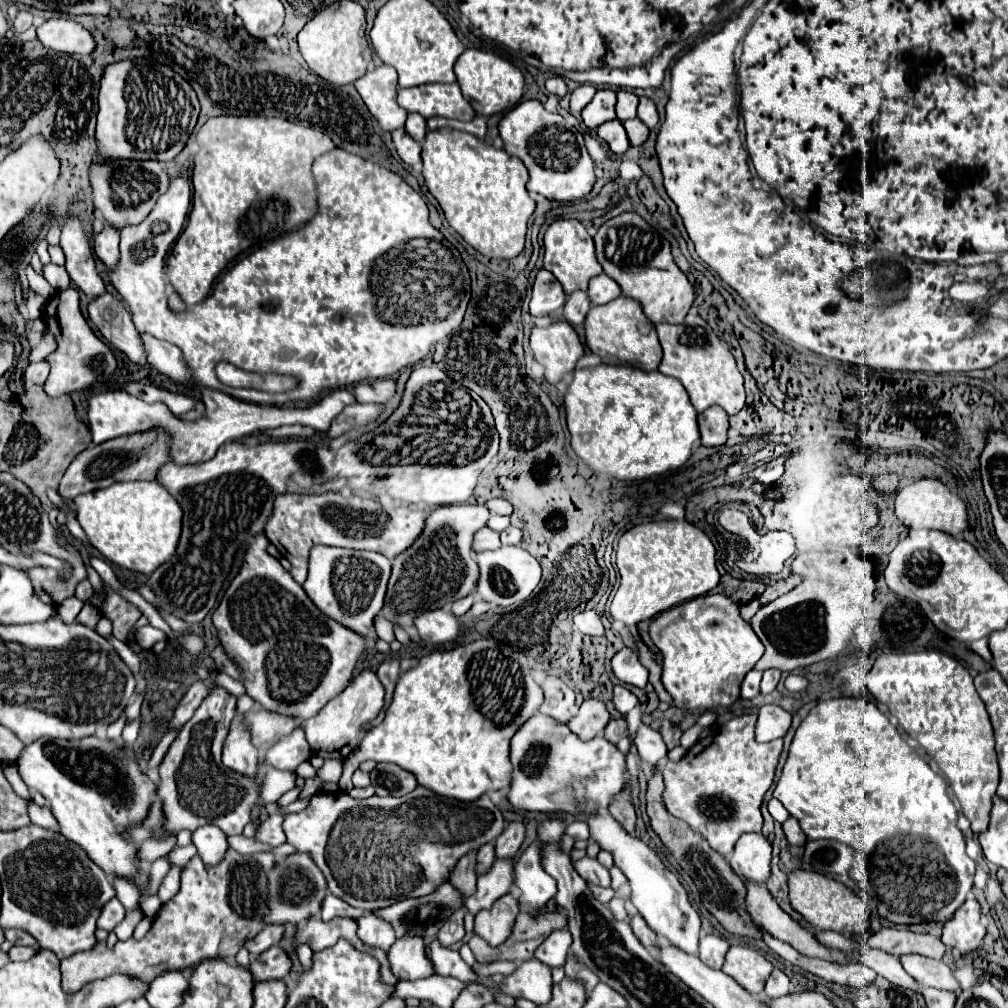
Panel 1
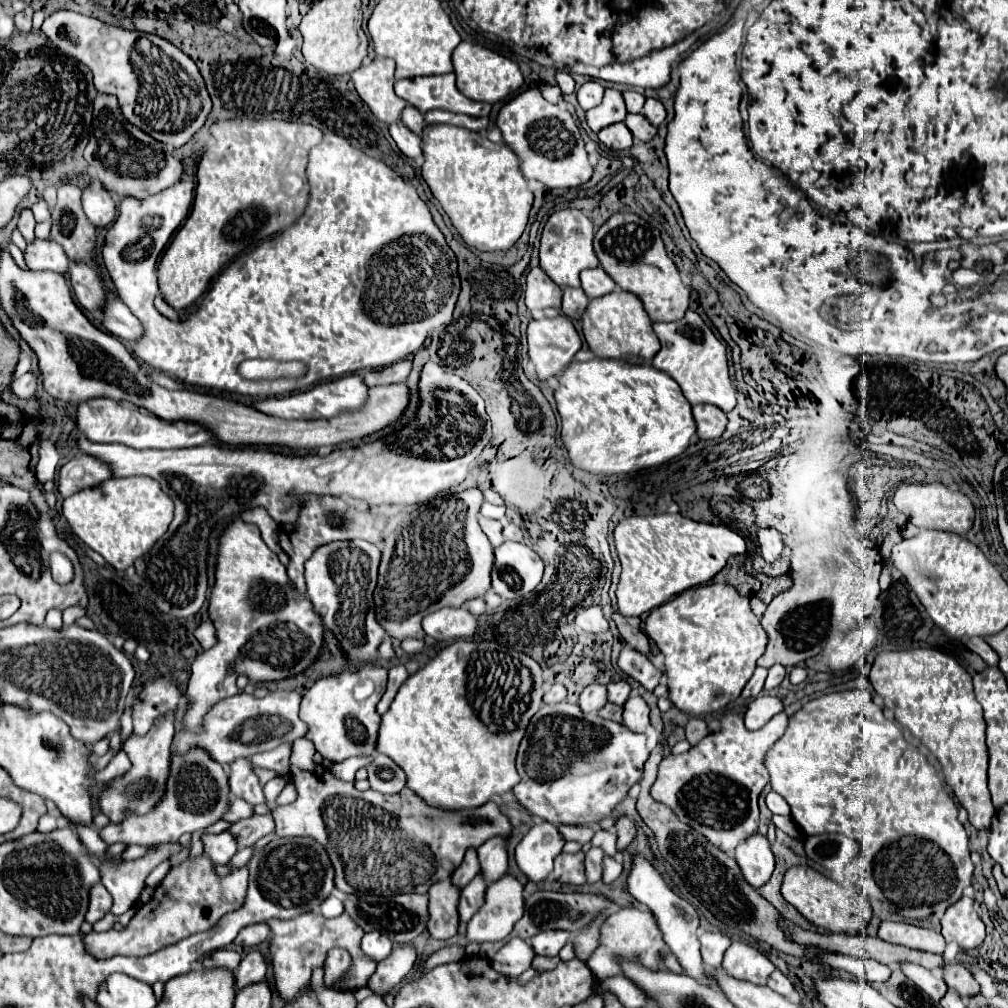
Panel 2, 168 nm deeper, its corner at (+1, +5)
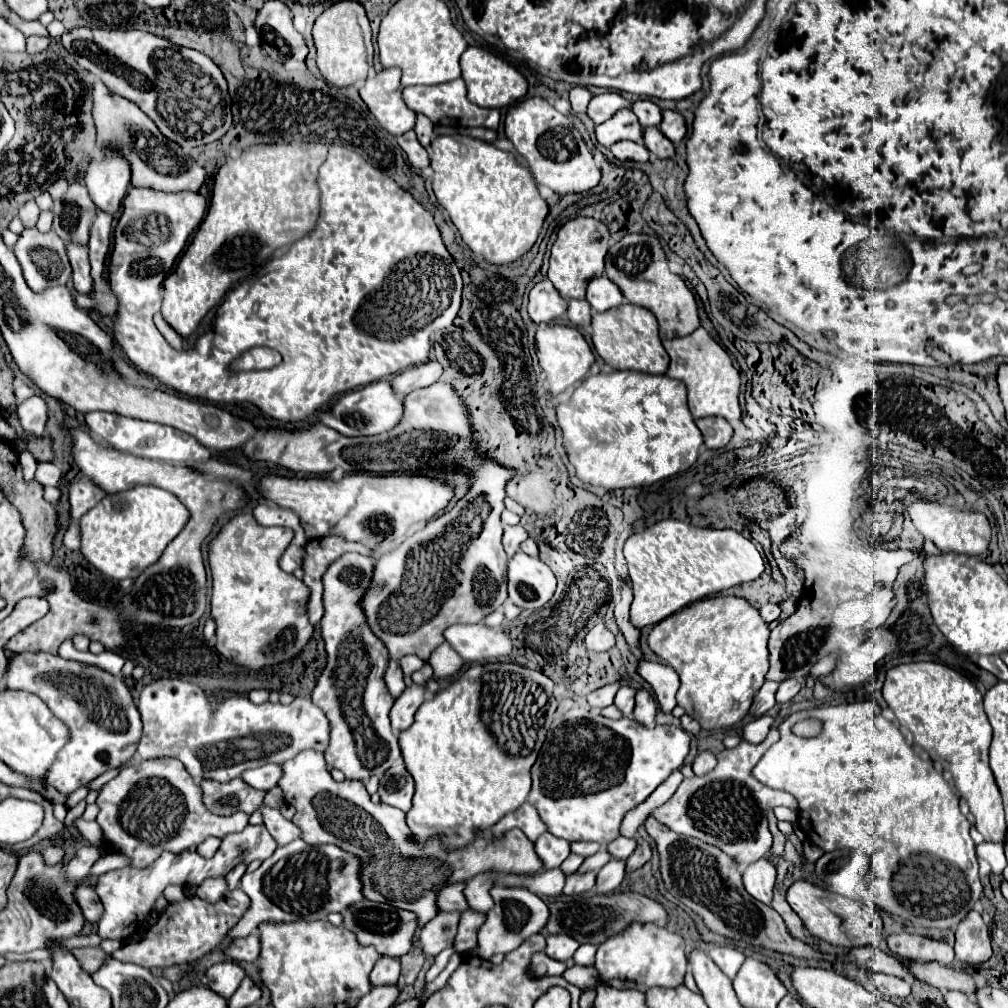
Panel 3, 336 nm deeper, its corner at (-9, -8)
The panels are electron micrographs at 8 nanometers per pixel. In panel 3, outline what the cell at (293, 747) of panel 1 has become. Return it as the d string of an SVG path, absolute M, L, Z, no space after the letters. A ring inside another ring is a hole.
M265 764L261 768L253 768L253 770L245 770L243 772L243 780L253 786L253 788L259 788L259 790L271 790L279 784L283 776L283 768L277 766L277 764Z

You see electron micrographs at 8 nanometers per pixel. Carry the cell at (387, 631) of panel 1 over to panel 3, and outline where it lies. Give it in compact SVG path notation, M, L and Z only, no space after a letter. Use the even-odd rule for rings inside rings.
M407 655L400 660L400 666L404 676L412 675L413 672L421 669L425 662L416 655Z

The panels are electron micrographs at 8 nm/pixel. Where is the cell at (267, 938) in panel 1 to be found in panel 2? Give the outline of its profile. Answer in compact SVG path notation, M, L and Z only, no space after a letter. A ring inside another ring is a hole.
M255 923L255 925L249 925L249 927L239 931L239 935L235 939L235 945L255 947L255 945L263 943L267 937L269 937L269 927L265 923Z

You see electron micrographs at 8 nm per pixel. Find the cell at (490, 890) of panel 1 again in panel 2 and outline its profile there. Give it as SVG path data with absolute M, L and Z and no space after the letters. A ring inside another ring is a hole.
M477 875L467 887L461 889L461 897L459 897L459 905L457 905L459 921L467 923L479 911L479 907L483 905L483 899L485 899L485 889L487 889L487 883L483 881L481 875Z

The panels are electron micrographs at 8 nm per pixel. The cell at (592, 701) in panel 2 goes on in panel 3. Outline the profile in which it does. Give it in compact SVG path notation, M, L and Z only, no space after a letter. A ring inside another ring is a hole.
M621 684L603 686L603 688L595 690L595 692L591 692L591 694L587 696L587 702L589 702L593 708L599 708L599 710L601 710L601 708L607 708L607 706L613 704L613 698L615 698L619 686L621 686Z

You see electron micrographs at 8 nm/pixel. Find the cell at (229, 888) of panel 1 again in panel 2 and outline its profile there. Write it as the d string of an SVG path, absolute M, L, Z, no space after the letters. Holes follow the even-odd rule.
M199 857L195 861L183 861L179 867L173 867L167 877L159 883L149 903L145 903L129 925L123 931L105 931L105 933L89 933L85 935L85 945L93 951L95 957L111 957L111 955L131 955L143 957L159 951L161 947L173 945L189 935L199 931L207 931L213 927L225 913L235 911L243 905L247 893L247 867L233 871L227 877L219 877L211 869L211 861L207 857Z

